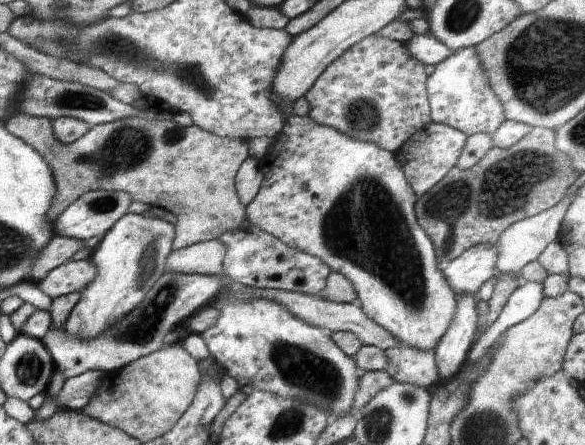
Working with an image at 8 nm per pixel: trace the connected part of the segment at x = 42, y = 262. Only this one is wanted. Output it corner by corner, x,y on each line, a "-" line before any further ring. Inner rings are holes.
56,234
37,256
32,267
33,281
41,281
53,268
68,262
81,249
86,249
83,241

